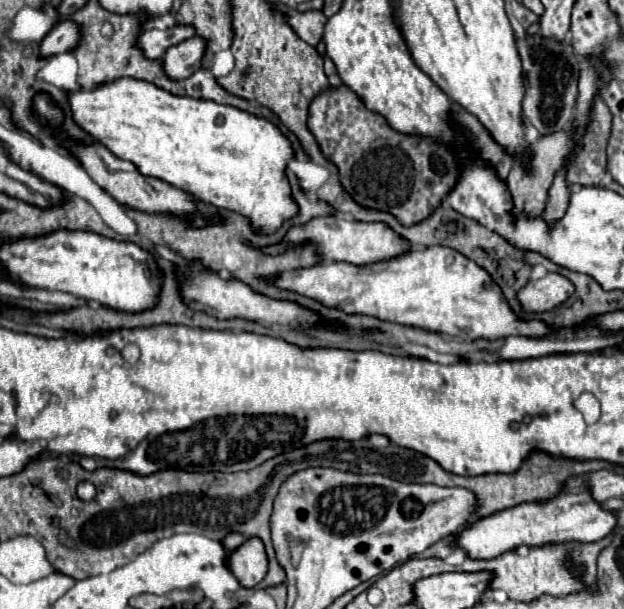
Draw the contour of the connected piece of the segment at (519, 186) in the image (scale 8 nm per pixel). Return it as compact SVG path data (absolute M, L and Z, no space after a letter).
M571 130L557 132L557 134L551 134L551 136L543 136L537 144L531 144L533 158L529 160L529 170L521 168L521 160L513 164L513 170L507 176L507 190L509 190L511 200L513 200L513 208L511 208L509 214L513 214L513 218L519 218L521 214L527 216L527 218L541 216L543 206L545 206L545 198L547 198L547 190L549 190L549 186L553 182L553 176L561 168L563 158L571 150L569 134L571 134Z

